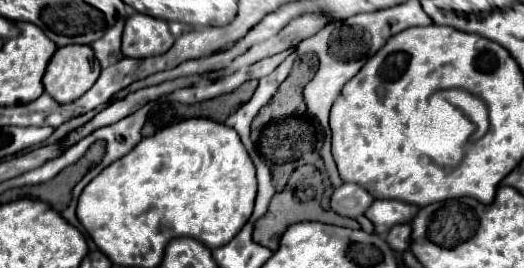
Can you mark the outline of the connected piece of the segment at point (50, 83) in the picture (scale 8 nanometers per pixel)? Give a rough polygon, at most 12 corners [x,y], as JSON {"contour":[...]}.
{"contour":[[87,44],[59,48],[49,60],[45,92],[69,104],[99,78]]}

